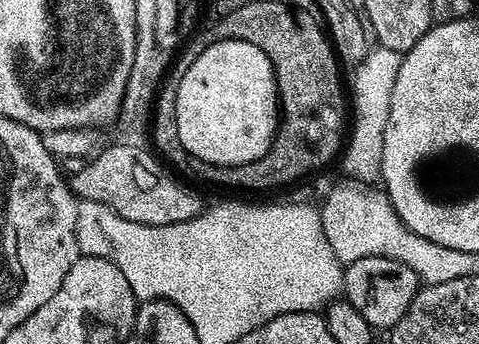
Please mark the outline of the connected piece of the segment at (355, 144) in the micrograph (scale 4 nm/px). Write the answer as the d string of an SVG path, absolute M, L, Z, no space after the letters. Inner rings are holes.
M377 46L367 54L364 61L356 65L357 73L353 76L353 96L351 92L351 128L353 124L353 137L349 140L349 145L344 145L345 168L350 172L350 177L361 182L373 182L380 177L381 163L383 162L383 134L387 126L387 114L391 110L391 90L395 90L395 78L399 74L402 53L395 50L387 50Z

